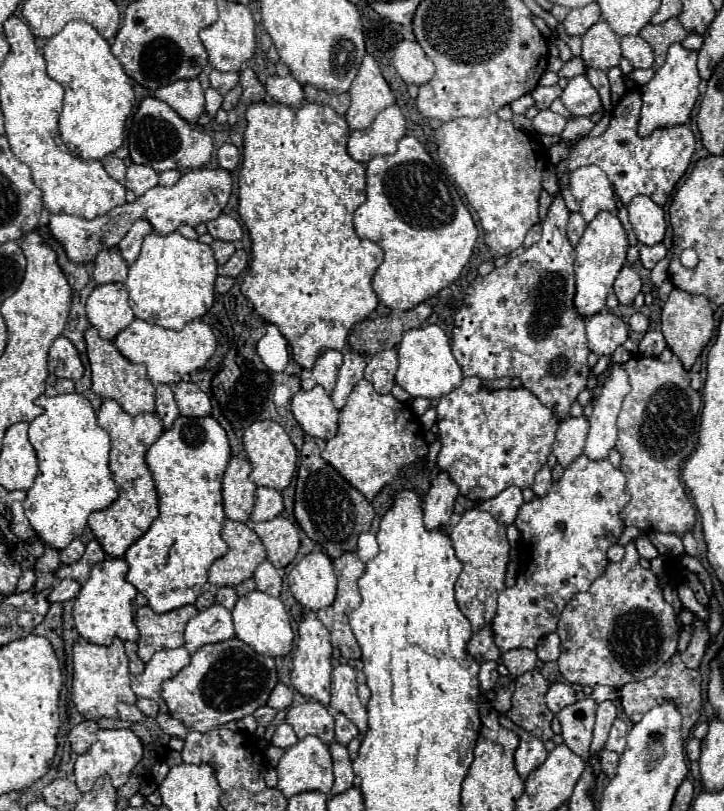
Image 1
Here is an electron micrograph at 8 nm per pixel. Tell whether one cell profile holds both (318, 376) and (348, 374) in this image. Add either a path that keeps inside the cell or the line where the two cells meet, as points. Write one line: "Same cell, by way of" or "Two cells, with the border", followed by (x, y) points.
Two cells, with the border (330, 394), (333, 392), (333, 389), (335, 388), (339, 369), (343, 364), (344, 352)

